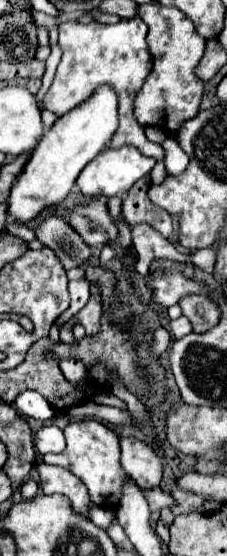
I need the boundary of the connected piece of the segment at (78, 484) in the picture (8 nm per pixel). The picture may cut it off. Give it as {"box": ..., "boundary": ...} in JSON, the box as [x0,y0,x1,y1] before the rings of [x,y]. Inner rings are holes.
{"box":[36,463,90,517],"boundary":[[[38,463],[36,471],[40,473],[40,487],[46,495],[52,493],[62,493],[72,501],[72,507],[76,513],[88,517],[88,507],[90,507],[90,495],[86,491],[86,485],[74,477],[68,469],[62,467],[52,467],[46,463]]]}

